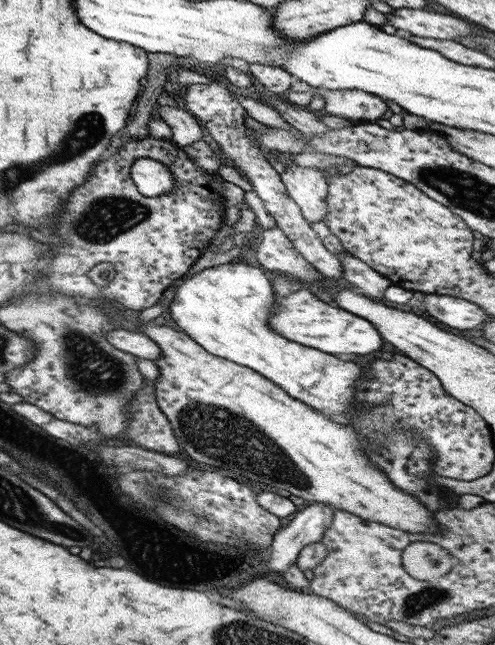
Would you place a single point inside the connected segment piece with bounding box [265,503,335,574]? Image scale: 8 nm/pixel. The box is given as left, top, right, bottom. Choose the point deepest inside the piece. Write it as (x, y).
(306, 526)

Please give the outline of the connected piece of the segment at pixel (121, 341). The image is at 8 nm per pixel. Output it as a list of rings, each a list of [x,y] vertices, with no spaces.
[[[118,328],[105,332],[106,340],[118,350],[127,352],[143,360],[155,360],[161,356],[161,350],[155,342],[146,338],[143,331]]]

